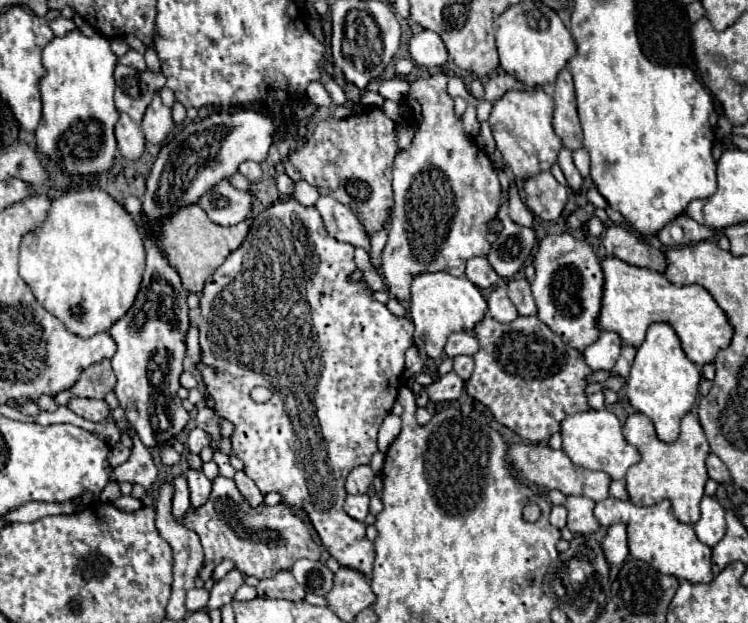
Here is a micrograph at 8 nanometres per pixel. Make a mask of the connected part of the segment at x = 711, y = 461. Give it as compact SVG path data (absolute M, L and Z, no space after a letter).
M709 453L707 457L707 469L709 469L709 477L721 485L725 483L731 483L731 473L729 469L725 467L725 463L721 463L721 459L717 459L717 455Z

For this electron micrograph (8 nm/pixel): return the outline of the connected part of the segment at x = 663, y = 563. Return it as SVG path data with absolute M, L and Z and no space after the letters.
M607 497L607 499L603 499L603 501L599 501L595 505L595 517L605 527L609 527L613 523L621 523L621 521L627 523L629 553L635 555L635 557L647 555L647 559L641 559L641 561L651 563L657 571L661 571L665 575L675 575L677 579L685 579L685 581L691 581L691 583L711 583L711 579L713 579L713 573L711 573L711 549L697 539L695 531L689 525L677 521L669 501L661 501L657 505L651 505L651 507L639 507L639 505L631 503L631 501L621 501L621 499L615 499L615 497Z

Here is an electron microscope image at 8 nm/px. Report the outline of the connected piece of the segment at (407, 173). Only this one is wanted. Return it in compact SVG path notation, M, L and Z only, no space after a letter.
M439 71L427 79L409 83L405 97L405 111L415 121L415 135L411 147L399 151L393 163L393 193L395 205L391 209L391 231L381 255L381 269L389 293L397 299L409 299L409 285L413 275L425 271L447 271L455 277L465 277L465 263L471 257L487 255L491 245L487 241L489 223L497 215L499 207L499 179L491 159L467 137L461 117L453 107L453 97L447 93L449 75Z

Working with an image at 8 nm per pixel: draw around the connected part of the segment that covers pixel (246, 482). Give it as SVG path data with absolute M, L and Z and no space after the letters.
M237 471L237 475L233 477L233 481L237 483L237 489L241 491L241 495L247 499L247 503L251 507L257 507L257 505L263 503L263 499L265 499L263 493L257 489L257 485L243 471Z

